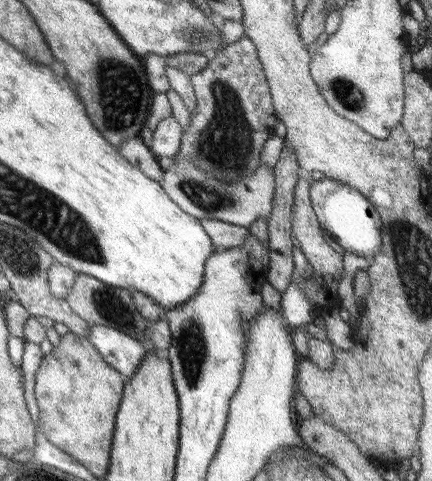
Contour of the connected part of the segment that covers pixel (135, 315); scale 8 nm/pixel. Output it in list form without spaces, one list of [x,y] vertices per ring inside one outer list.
[[[78,273],[72,292],[66,296],[66,300],[70,308],[89,324],[120,330],[141,343],[147,338],[148,322],[138,310],[132,291],[128,289],[113,287],[104,284],[96,277]]]

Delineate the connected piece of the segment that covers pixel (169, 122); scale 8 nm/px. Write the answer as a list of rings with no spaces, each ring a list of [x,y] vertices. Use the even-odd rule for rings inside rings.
[[[172,114],[158,123],[153,131],[152,145],[149,146],[149,149],[157,160],[166,163],[180,152],[182,137],[183,126]]]

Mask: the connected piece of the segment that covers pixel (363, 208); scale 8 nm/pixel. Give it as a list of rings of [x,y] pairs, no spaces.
[[[317,176],[311,183],[310,196],[319,225],[342,248],[369,260],[380,254],[384,243],[384,221],[376,206],[364,194],[358,192],[357,188],[326,176]]]

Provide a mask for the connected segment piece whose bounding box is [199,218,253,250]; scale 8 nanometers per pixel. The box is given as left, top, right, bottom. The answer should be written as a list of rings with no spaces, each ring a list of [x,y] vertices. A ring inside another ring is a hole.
[[[199,218],[204,232],[210,237],[212,246],[218,249],[240,246],[253,229],[235,224],[228,224],[221,220]]]

